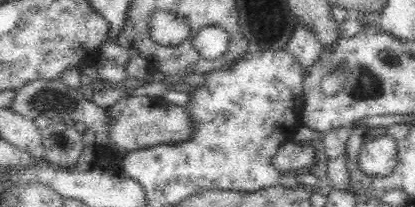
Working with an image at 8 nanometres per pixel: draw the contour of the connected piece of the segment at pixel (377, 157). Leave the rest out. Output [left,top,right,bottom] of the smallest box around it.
[357,135,398,177]

